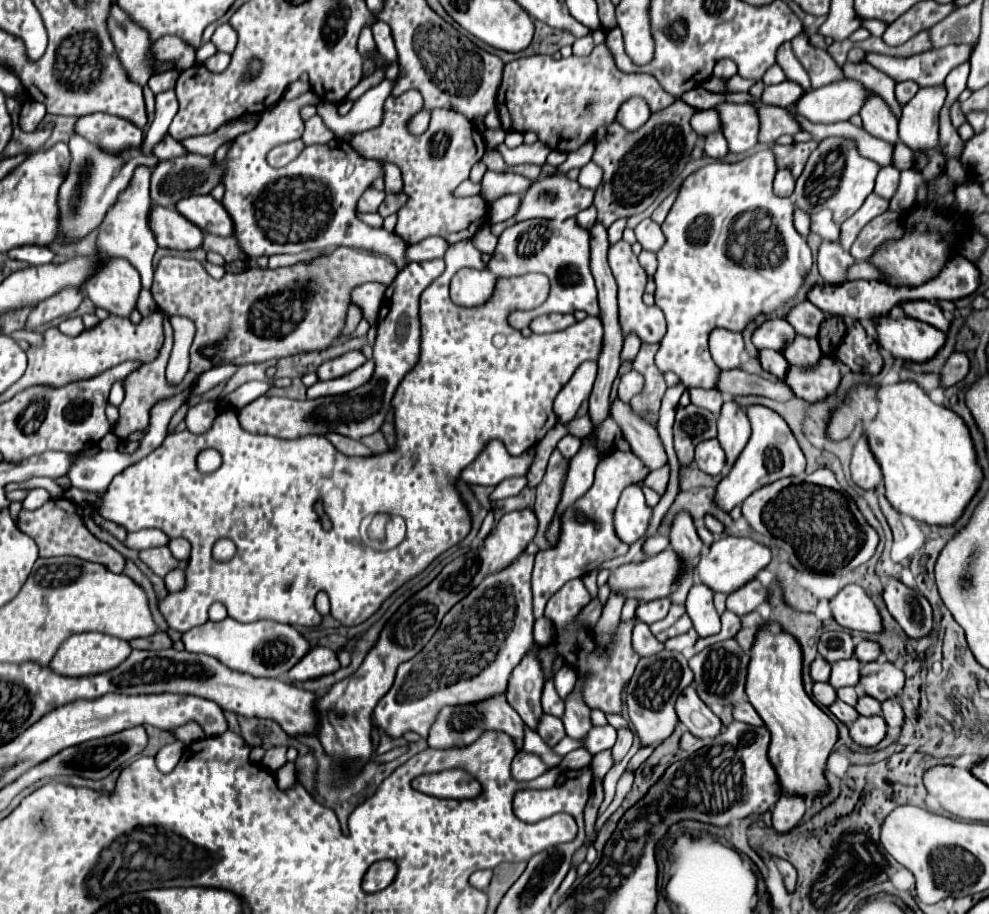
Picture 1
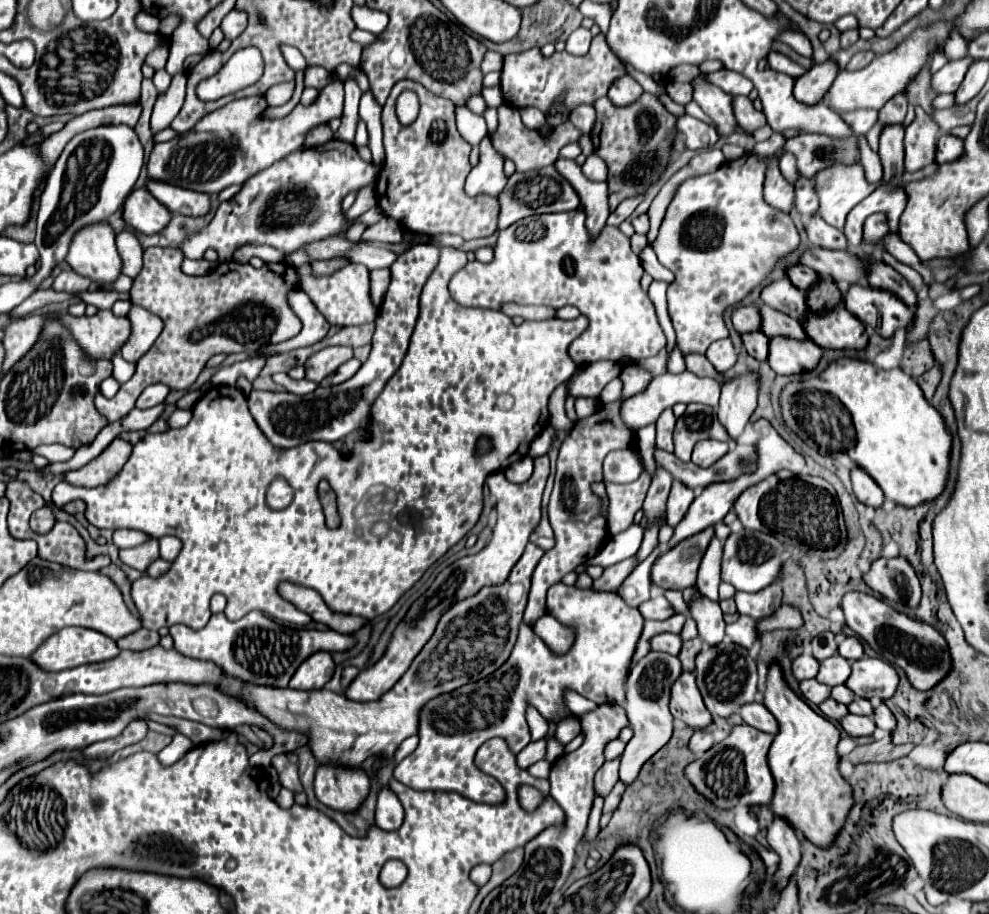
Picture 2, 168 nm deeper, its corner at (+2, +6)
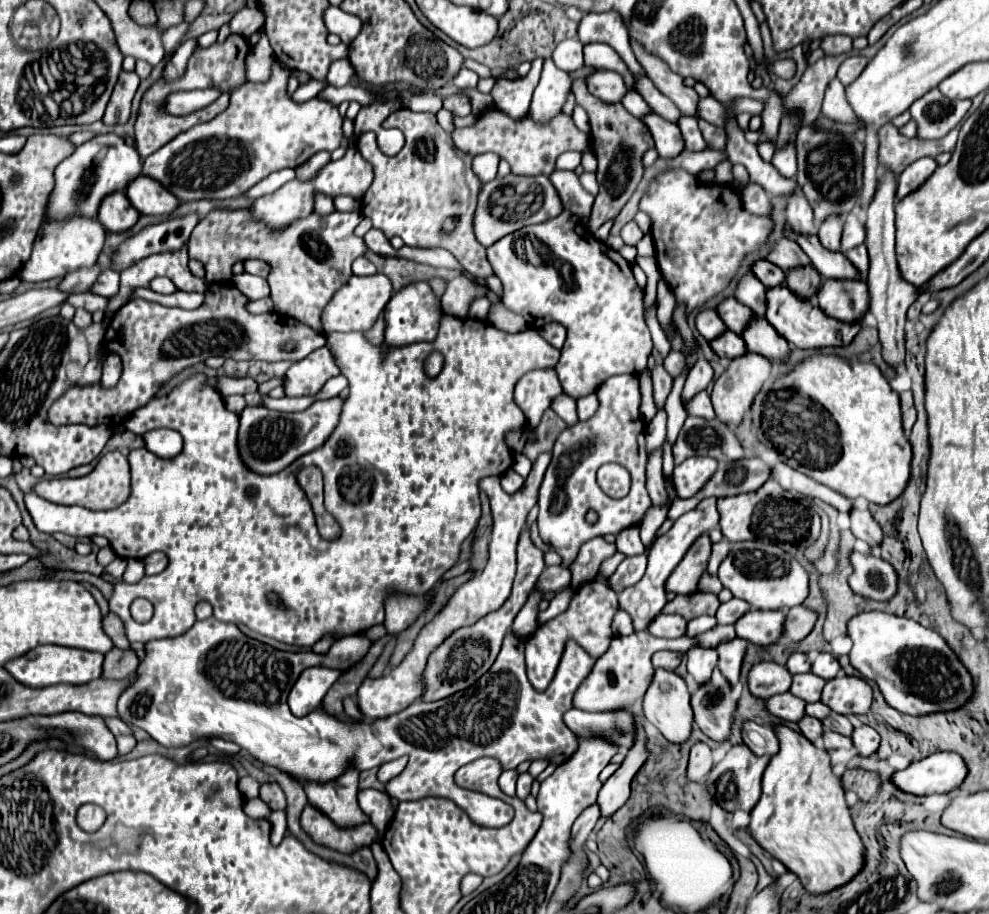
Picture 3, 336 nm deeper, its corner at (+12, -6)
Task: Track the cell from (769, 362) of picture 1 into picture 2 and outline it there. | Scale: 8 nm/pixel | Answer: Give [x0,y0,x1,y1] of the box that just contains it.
[742,332,768,360]

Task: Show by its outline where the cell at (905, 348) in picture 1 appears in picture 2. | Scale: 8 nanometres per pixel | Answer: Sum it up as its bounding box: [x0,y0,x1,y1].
[844,284,912,338]

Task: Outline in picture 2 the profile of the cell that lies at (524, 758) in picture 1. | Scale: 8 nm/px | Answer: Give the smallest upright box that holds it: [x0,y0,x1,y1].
[528,760,550,778]

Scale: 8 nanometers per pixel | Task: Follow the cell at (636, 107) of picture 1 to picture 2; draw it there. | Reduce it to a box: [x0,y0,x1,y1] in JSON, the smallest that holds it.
[608,76,644,106]

